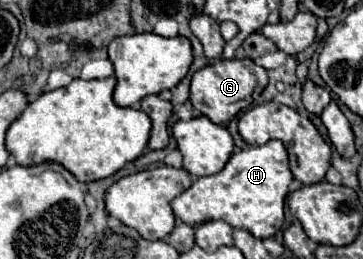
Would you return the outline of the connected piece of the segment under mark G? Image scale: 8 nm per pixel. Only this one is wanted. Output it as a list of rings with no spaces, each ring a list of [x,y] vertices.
[[[218,59],[192,75],[190,101],[192,105],[218,125],[226,125],[242,109],[252,105],[252,99],[260,95],[268,85],[268,71],[256,65],[252,59]]]

